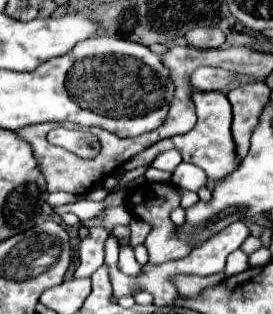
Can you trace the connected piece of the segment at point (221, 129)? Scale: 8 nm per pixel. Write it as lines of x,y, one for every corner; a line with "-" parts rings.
193,92
193,102
197,108
197,124
193,130
189,130
187,134
181,134
181,136
171,136
171,138
155,142
153,146
149,146
147,150
143,150
135,158
131,158
127,164
123,164
123,170
133,170
141,164
149,164
157,154
175,148
181,152
183,162
191,162
191,164
199,166
215,182
219,182
221,178
231,174
231,170
235,170
239,166
239,156
237,156
235,140
231,134
231,104
229,104
229,100
225,98
223,92

